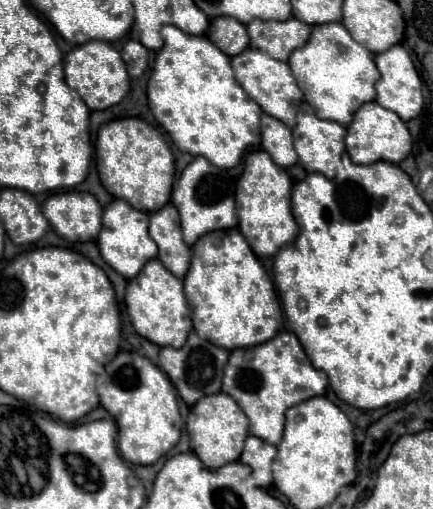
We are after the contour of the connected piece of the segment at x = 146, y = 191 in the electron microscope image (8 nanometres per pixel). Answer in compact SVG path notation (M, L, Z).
M120 118L102 124L96 138L96 166L104 188L136 210L156 212L170 202L174 184L174 156L164 134L142 118Z

